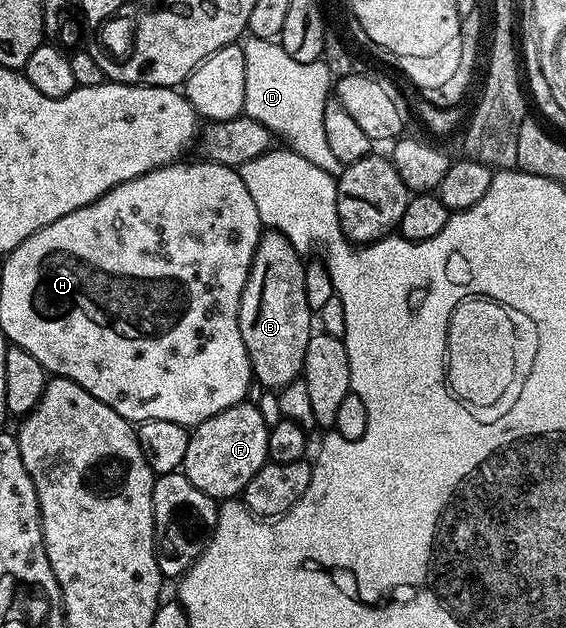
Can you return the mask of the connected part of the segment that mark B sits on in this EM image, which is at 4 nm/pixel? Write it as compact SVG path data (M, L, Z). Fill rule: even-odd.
M263 230L260 241L252 257L252 269L248 273L248 281L244 285L244 293L240 297L240 337L244 337L244 349L250 358L250 370L253 378L262 387L281 389L287 387L303 374L305 350L312 334L310 318L312 312L308 305L308 297L304 297L304 273L306 263L303 256L293 247L279 231Z

